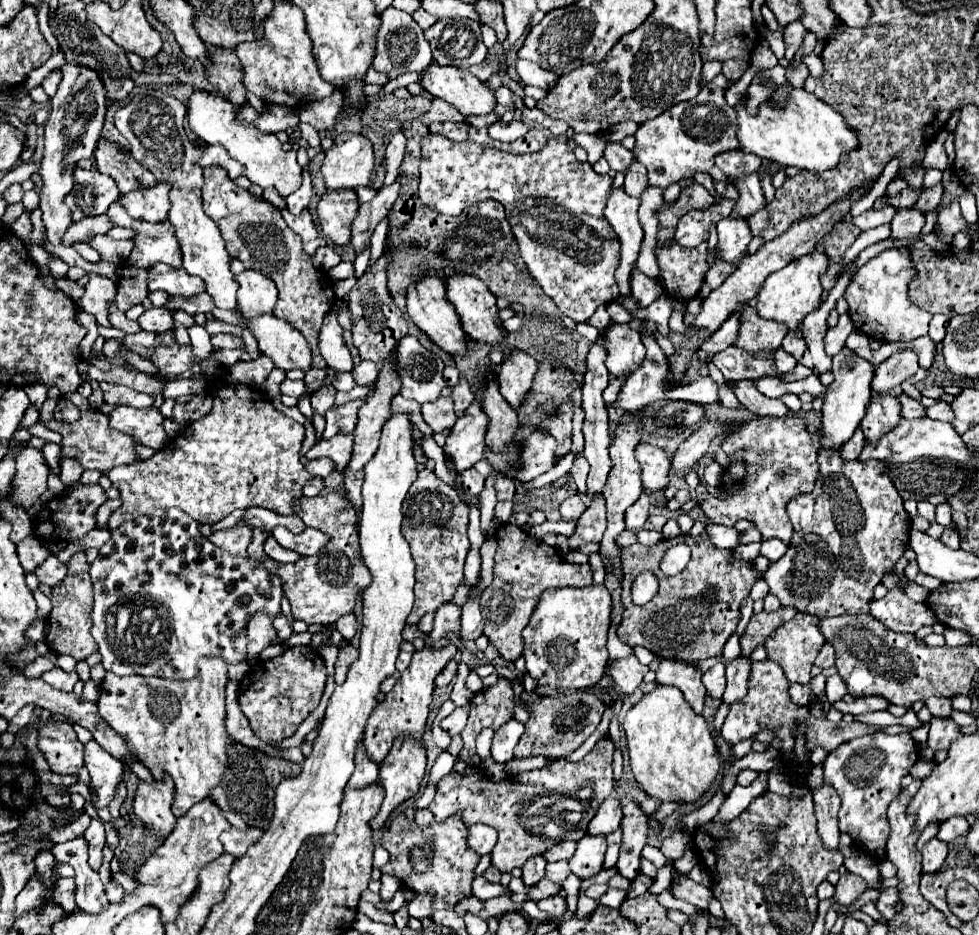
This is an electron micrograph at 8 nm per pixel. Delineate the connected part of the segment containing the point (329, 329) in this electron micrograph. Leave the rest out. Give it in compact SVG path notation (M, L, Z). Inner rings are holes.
M341 303L333 304L329 315L323 321L321 333L319 333L319 349L321 349L321 355L325 357L327 365L331 369L335 369L337 373L351 371L353 369L351 353L349 353L349 349L345 345L345 339L343 339L343 329L337 323L337 315L339 315L339 309L341 307L343 307Z

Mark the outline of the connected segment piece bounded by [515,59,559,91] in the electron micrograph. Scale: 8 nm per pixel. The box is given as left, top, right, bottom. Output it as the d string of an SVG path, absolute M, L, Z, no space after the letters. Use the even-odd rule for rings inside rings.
M517 59L515 67L517 67L517 73L519 73L519 77L525 85L537 85L537 87L543 87L545 91L549 91L551 83L555 79L559 79L559 75L545 71L537 63L531 63L531 61L525 61L525 59Z

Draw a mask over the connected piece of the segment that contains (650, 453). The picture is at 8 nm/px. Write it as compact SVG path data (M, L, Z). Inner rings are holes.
M641 441L639 447L635 447L635 457L641 465L643 487L649 491L665 489L669 481L669 455L661 447Z

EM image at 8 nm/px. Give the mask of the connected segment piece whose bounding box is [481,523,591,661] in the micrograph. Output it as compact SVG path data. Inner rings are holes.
M503 523L495 531L499 547L495 555L495 579L481 595L481 613L485 635L497 647L505 661L515 661L523 651L523 627L527 627L539 595L549 587L587 587L591 585L591 567L567 563L555 547L531 537L521 527Z

